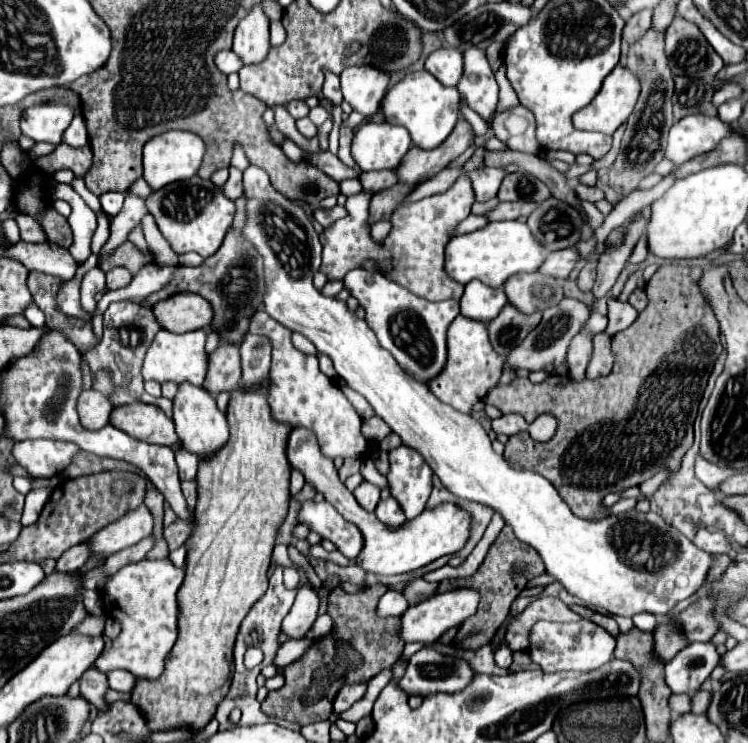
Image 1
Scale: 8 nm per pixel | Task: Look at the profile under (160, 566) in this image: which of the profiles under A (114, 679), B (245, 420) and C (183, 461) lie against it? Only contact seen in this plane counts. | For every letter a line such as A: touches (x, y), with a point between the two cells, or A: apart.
A: touches (122, 669)
B: touches (177, 630)
C: apart

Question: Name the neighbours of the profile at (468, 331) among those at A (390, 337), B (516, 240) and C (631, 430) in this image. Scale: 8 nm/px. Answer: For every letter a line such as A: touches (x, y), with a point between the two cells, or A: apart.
A: touches (447, 349)
B: apart
C: touches (489, 391)

